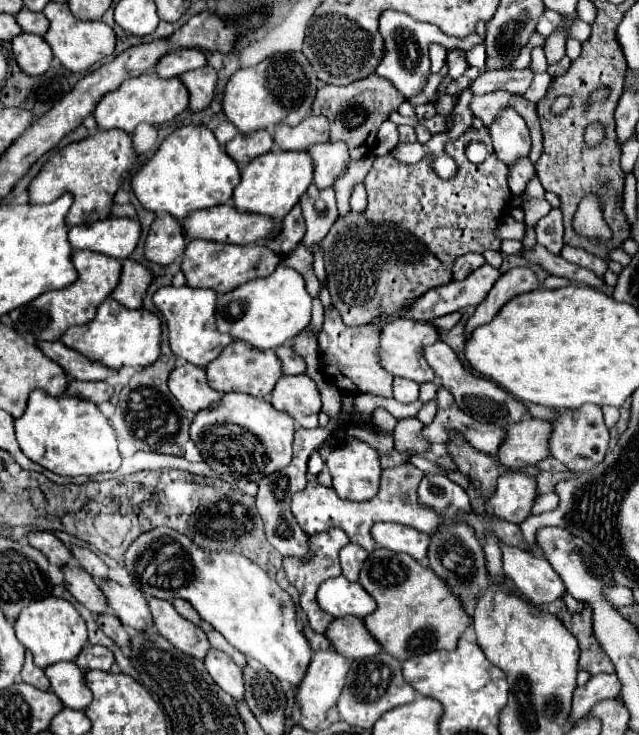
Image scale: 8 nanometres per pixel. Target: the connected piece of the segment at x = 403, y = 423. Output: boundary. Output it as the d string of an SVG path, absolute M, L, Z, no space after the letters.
M407 417L407 419L401 419L393 431L393 437L395 437L395 449L399 453L407 453L409 457L413 455L423 455L429 451L431 443L421 437L421 421L417 417Z

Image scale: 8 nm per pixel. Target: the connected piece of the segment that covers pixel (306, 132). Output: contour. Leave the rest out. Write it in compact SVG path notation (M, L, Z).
M309 115L295 127L275 125L273 141L281 151L307 151L315 143L329 141L329 121L325 117Z

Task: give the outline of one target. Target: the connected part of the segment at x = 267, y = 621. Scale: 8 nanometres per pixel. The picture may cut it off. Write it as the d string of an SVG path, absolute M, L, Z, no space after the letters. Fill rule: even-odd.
M155 527L147 533L141 533L129 545L123 563L133 577L133 585L137 585L143 593L167 601L175 597L189 601L195 607L195 611L207 623L211 623L235 649L265 665L265 669L269 669L269 673L273 673L277 679L289 681L293 687L297 687L297 683L305 675L305 669L311 661L311 647L297 625L295 603L273 579L269 579L265 571L261 571L245 555L233 551L209 551L195 545L187 535L181 535L171 527Z

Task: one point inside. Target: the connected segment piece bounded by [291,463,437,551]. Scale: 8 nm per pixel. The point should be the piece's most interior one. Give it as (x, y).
(316, 508)

